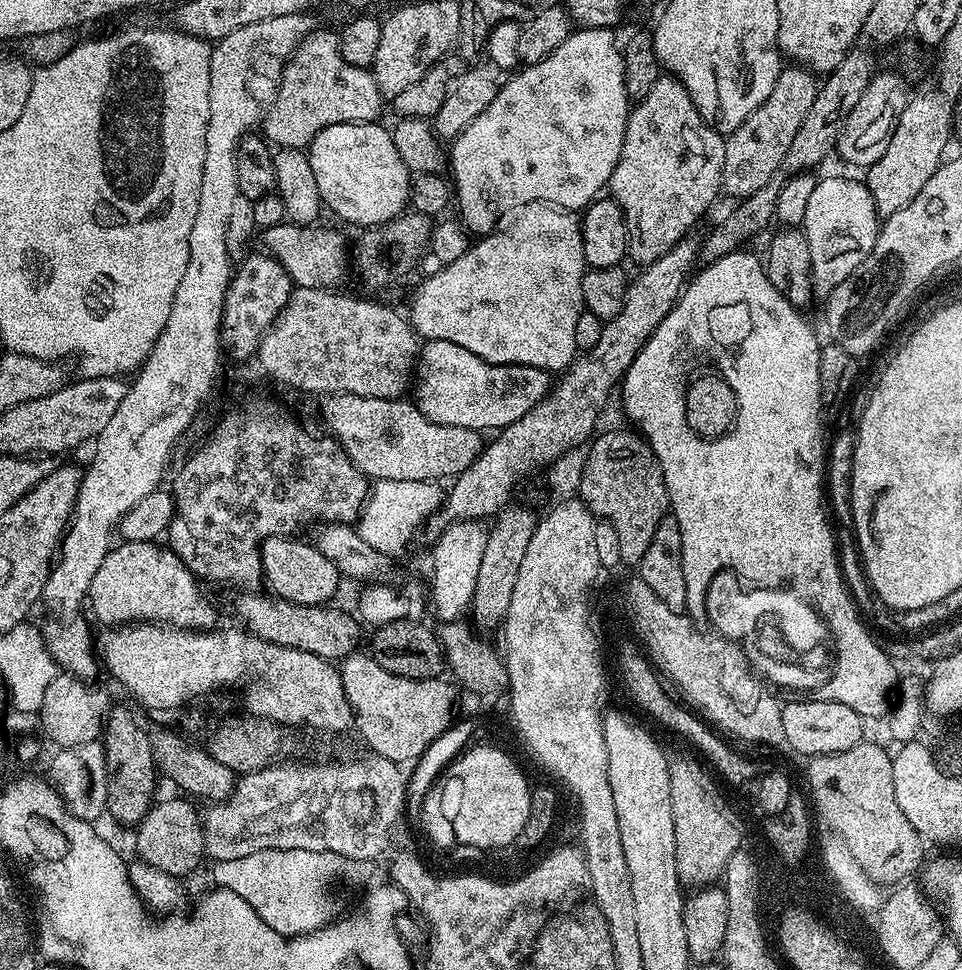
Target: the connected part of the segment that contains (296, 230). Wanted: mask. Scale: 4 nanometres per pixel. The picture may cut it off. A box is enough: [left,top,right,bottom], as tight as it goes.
[263,222,350,288]

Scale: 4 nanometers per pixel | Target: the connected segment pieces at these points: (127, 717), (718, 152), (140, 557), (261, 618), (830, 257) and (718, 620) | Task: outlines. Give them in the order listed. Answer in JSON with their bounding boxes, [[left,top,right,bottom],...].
[[102,707,158,826],[610,74,725,266],[87,540,216,630],[236,594,361,662],[802,176,881,293],[704,579,834,690]]

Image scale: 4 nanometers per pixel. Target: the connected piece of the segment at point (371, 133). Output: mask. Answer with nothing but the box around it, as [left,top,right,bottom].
[306,122,412,229]

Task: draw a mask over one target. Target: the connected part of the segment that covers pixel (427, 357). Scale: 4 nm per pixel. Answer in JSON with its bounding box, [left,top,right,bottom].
[410,340,553,430]

